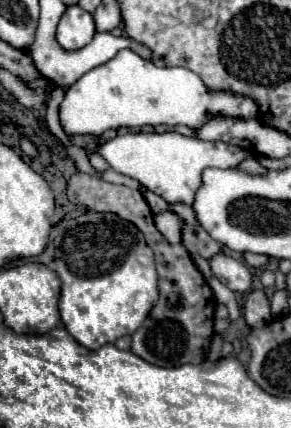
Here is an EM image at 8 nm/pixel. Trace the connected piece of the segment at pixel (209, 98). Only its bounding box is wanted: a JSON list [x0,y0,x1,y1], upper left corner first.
[60,50,258,134]

